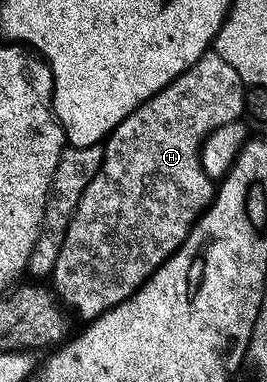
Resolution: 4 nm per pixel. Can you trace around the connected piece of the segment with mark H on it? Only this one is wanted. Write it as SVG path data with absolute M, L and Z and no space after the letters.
M206 52L196 64L184 70L171 84L167 84L167 88L163 88L158 94L148 98L138 110L127 115L111 131L103 143L101 167L95 172L91 184L87 184L87 188L79 200L79 208L75 208L75 216L71 216L67 236L63 236L63 248L59 248L57 259L51 263L51 270L53 270L52 289L58 299L74 315L77 313L79 317L85 318L84 320L92 320L99 317L103 312L110 310L112 306L117 306L123 300L127 300L148 280L151 274L154 274L180 248L183 240L187 240L191 228L197 223L201 213L209 207L215 193L214 179L210 178L208 172L201 166L201 147L204 146L206 138L215 133L220 126L238 121L245 114L246 89L246 83L243 81L239 70L231 68L231 64L227 64L227 60L221 57L220 53Z

